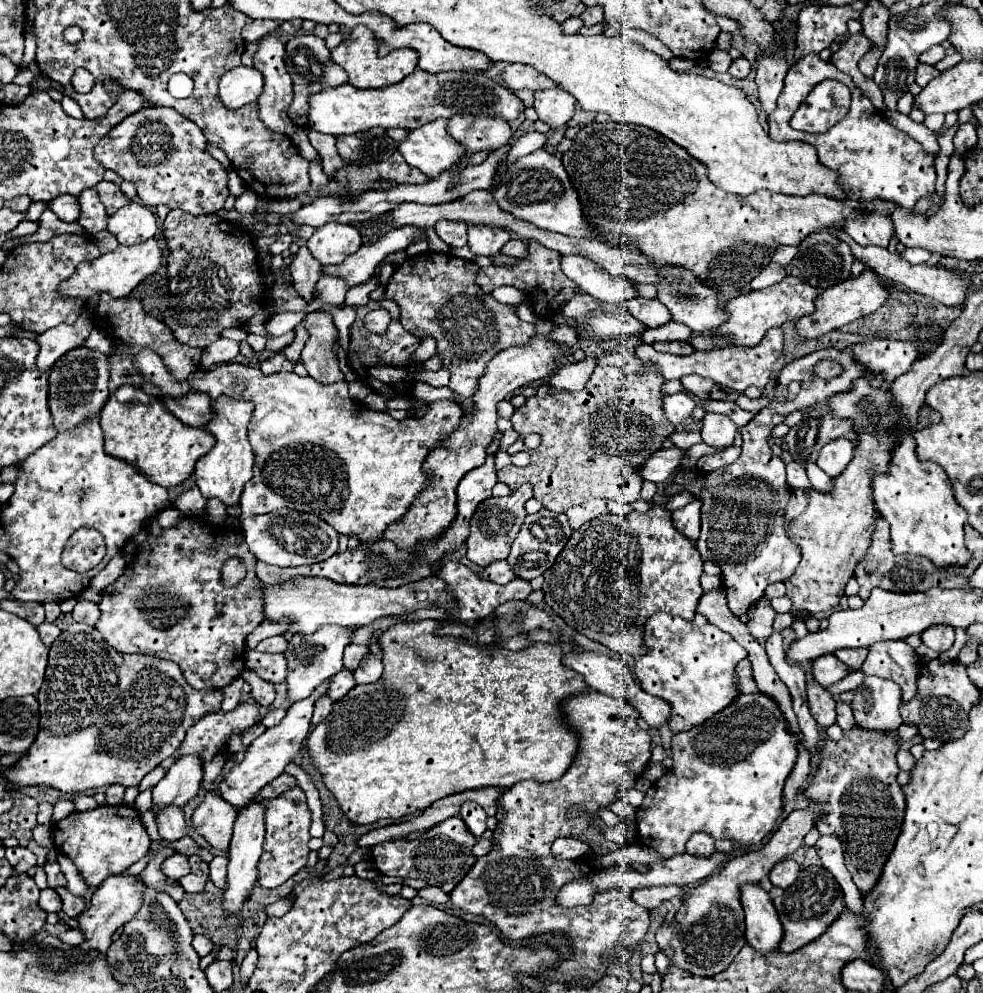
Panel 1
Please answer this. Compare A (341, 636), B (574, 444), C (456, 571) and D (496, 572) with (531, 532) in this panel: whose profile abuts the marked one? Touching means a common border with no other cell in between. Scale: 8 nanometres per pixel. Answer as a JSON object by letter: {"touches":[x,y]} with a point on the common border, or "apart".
{"A":"apart","B":{"touches":[553,511]},"C":{"touches":[523,578]},"D":{"touches":[511,567]}}

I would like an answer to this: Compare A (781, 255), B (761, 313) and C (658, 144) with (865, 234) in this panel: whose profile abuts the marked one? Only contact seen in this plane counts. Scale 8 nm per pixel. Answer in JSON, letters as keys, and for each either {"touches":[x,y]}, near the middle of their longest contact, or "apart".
{"A":"apart","B":"apart","C":{"touches":[852,218]}}

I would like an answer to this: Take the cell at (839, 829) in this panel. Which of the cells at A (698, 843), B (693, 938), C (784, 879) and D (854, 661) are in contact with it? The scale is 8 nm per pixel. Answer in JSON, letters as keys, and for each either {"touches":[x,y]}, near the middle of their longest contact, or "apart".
{"A":"apart","B":{"touches":[817,812]},"C":"apart","D":"apart"}

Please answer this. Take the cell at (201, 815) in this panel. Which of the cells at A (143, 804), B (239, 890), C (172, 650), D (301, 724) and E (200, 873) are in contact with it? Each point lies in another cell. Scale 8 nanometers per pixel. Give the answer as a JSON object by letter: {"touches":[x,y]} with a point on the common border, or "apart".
{"A":"apart","B":{"touches":[232,829]},"C":"apart","D":{"touches":[225,800]},"E":"apart"}

